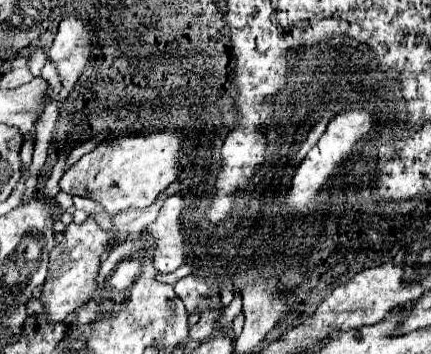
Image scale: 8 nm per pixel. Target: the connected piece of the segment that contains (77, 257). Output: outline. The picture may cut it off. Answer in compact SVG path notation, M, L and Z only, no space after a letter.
M88 217L84 223L70 223L64 231L64 245L56 245L50 253L50 275L42 285L42 303L48 311L48 321L66 321L76 309L88 303L98 289L98 271L102 255L110 245L110 233L100 229L94 217Z

